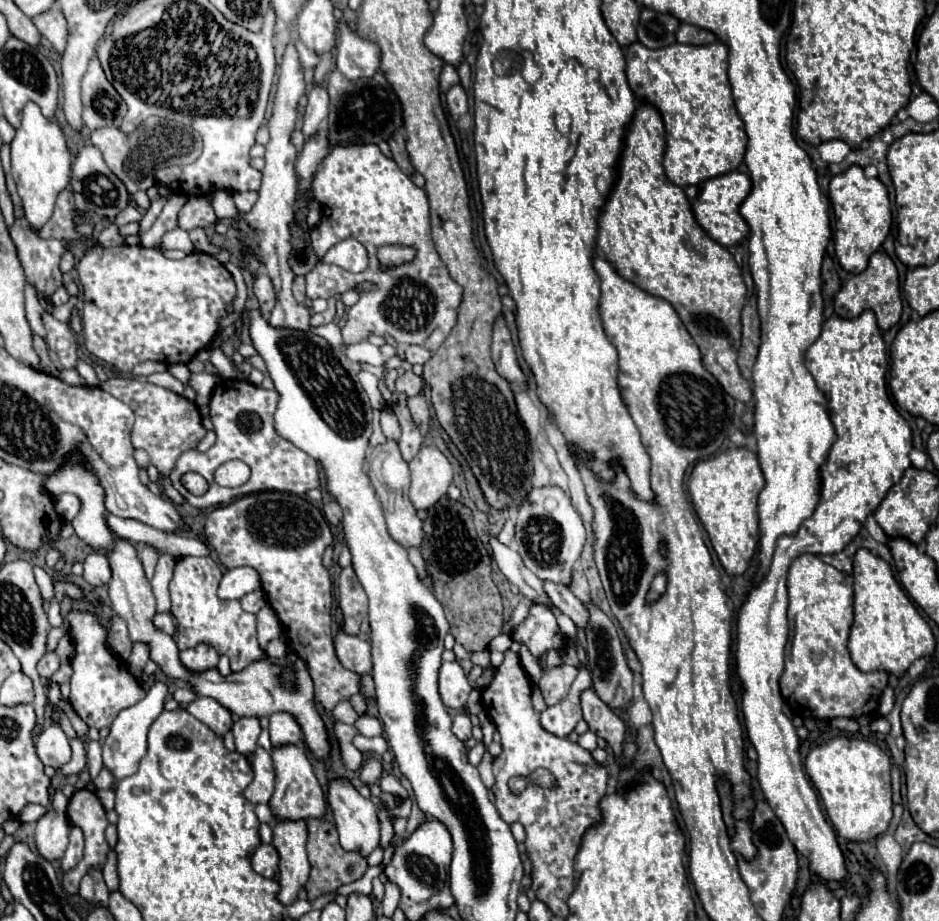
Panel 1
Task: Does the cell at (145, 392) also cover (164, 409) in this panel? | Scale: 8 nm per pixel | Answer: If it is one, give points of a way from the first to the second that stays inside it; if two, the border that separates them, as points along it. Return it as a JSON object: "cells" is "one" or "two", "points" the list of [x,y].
{"cells":"one","points":[[152,388]]}

